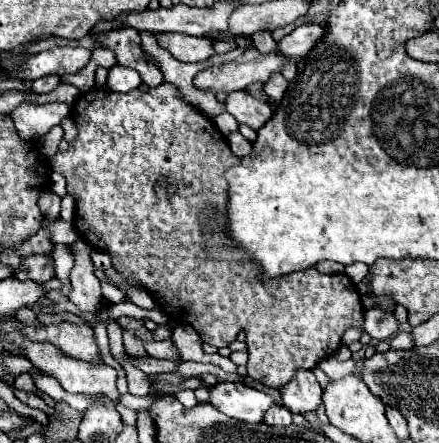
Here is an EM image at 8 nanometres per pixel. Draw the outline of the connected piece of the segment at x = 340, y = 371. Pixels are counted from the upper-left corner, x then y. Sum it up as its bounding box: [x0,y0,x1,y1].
[318,357,354,380]

